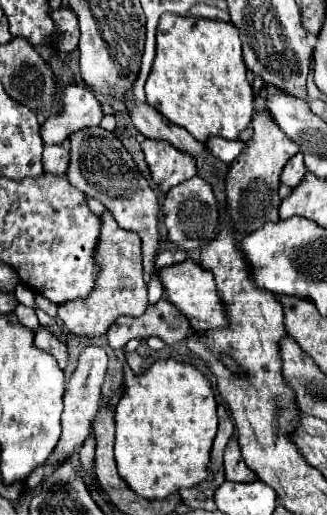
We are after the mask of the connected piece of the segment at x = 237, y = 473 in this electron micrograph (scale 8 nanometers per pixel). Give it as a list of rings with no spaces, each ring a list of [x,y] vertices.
[[[235,437],[227,443],[225,449],[225,479],[233,483],[251,483],[257,479],[257,475],[253,475],[253,471],[249,471],[249,467],[241,459],[241,451],[237,447]]]

